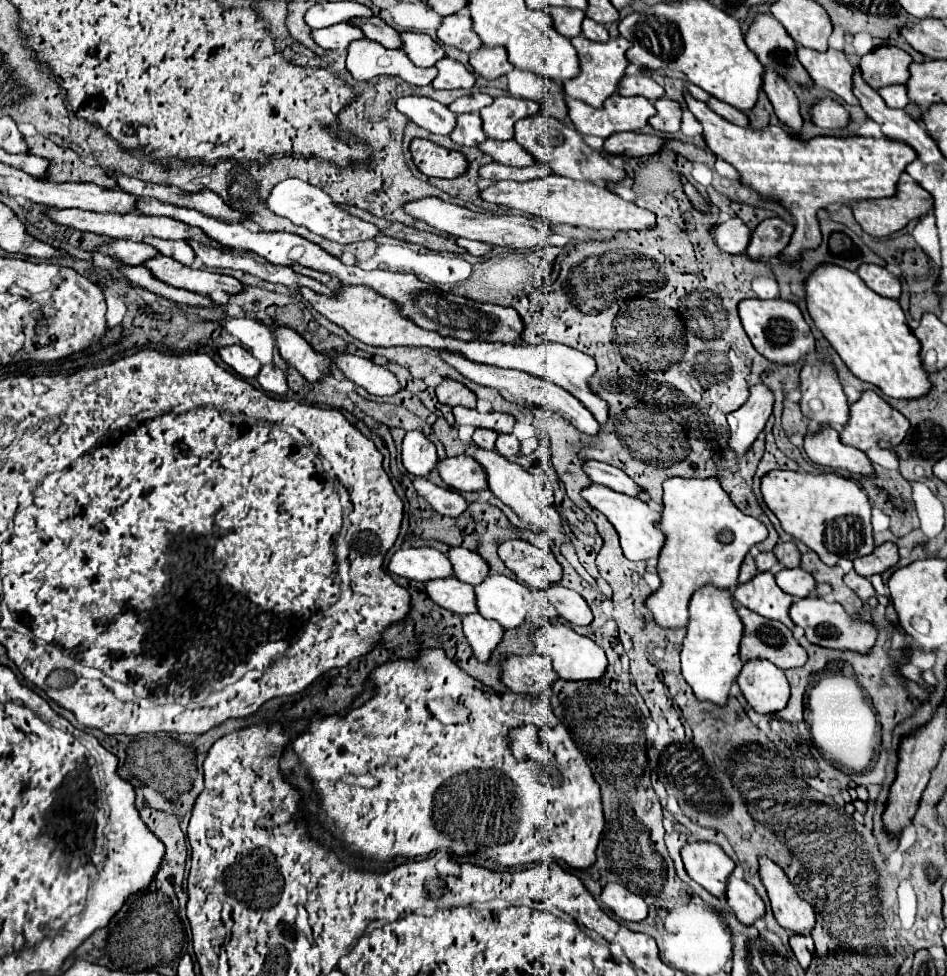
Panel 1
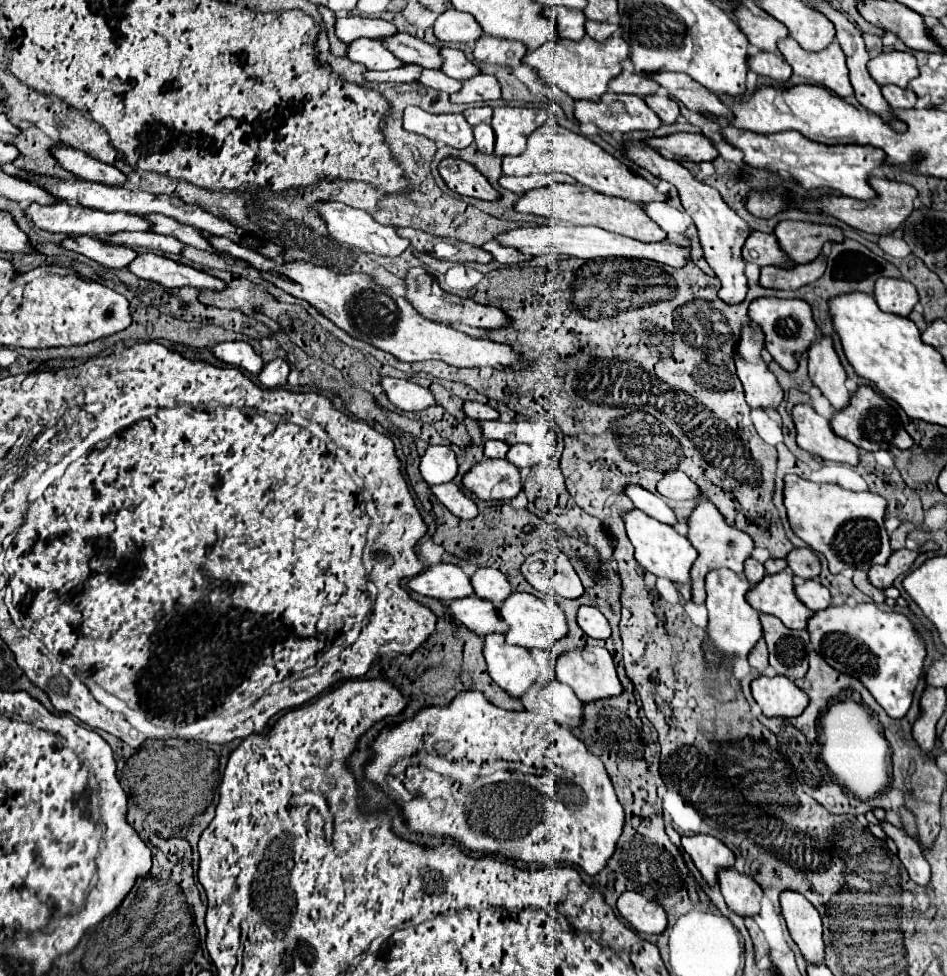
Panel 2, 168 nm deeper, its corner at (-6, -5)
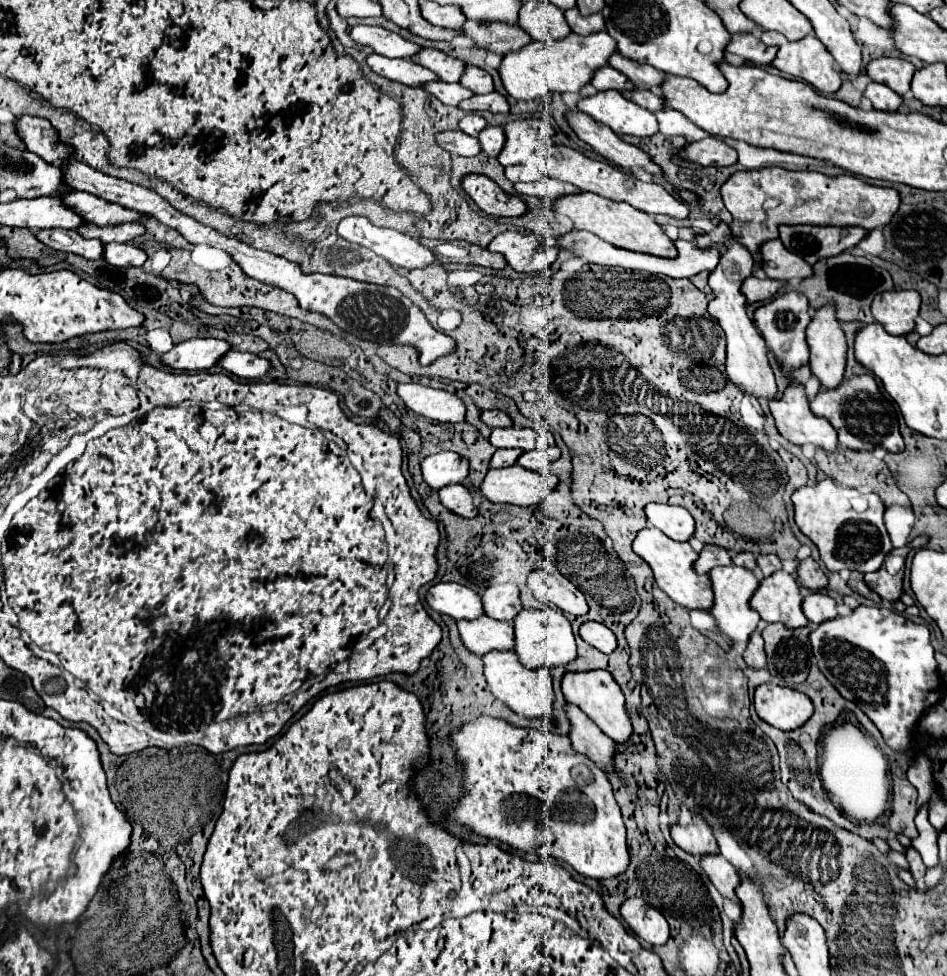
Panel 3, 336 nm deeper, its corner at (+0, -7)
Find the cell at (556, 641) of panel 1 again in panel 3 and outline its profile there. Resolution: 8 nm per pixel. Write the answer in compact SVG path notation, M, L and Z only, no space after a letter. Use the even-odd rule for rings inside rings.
M595 669L591 673L567 673L563 677L563 695L569 703L577 705L591 721L597 723L597 727L609 735L615 743L625 743L629 741L629 737L633 735L633 727L631 727L631 719L625 711L625 697L619 689L619 685L613 681L611 673Z

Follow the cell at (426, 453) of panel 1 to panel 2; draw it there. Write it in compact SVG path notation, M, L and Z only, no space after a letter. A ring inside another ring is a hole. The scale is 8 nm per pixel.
M429 445L419 465L421 477L429 485L447 483L457 475L457 459L455 453L445 445Z

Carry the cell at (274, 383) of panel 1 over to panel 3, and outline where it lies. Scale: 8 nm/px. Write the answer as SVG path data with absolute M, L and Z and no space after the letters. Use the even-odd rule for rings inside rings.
M227 351L219 361L219 367L225 371L241 377L241 379L261 379L269 371L269 361L261 359L259 355L253 353L241 353L241 351Z

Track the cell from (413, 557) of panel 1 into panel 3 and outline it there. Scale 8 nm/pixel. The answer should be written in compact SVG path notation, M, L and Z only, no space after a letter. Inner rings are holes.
M437 583L427 591L425 601L429 603L431 609L439 611L441 615L449 615L455 621L467 619L473 621L481 615L485 615L483 611L483 603L481 597L471 591L469 587L463 587L459 583Z

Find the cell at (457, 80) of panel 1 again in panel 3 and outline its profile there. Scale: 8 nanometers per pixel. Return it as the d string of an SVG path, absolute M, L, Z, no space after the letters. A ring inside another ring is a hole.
M487 93L487 95L475 95L475 97L471 97L471 101L463 101L463 105L459 105L459 107L463 107L465 111L491 111L491 113L509 113L509 103L507 103L507 99L501 95L501 93Z

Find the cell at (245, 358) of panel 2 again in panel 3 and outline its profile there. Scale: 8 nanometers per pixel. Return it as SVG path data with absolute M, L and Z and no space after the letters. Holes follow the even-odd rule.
M187 339L173 345L171 351L161 355L161 363L181 371L203 371L215 365L231 347L219 339Z

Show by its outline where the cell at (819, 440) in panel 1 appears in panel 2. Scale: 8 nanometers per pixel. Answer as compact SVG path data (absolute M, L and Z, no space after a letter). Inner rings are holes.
M795 405L791 417L797 429L797 445L801 449L825 461L859 465L859 447L837 437L829 421L817 415L809 405Z

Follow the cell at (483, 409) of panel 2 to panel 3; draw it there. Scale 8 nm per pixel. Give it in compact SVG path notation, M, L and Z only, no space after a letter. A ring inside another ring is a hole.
M483 411L481 413L481 419L483 419L483 423L487 423L489 427L509 427L509 425L513 425L513 421L511 421L511 417L507 415L507 413L503 413L503 411Z

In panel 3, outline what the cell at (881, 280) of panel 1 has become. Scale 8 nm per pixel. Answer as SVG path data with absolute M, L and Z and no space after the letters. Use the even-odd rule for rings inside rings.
M887 291L875 297L871 313L889 335L905 337L915 331L915 319L919 315L921 297L915 291Z

